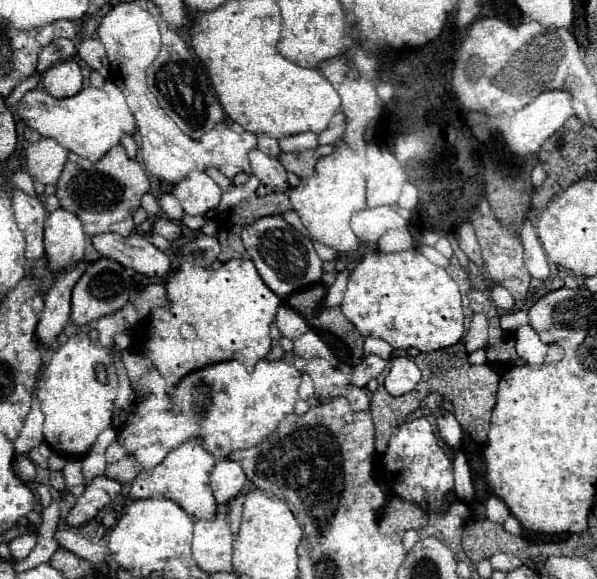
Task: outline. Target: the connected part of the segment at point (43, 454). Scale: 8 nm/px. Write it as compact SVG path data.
M41 443L41 445L37 445L35 449L31 449L27 455L29 455L37 465L45 467L45 465L47 465L47 459L49 459L49 447L47 447L45 443Z

